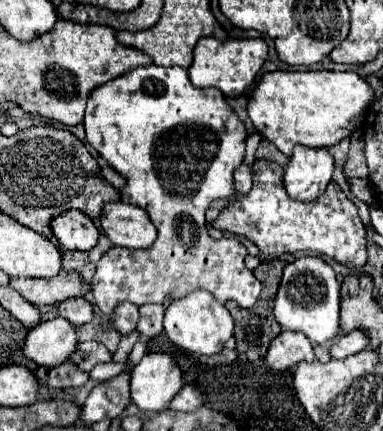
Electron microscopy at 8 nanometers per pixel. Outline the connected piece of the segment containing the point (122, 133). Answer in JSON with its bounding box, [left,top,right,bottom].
[84,66,262,328]

